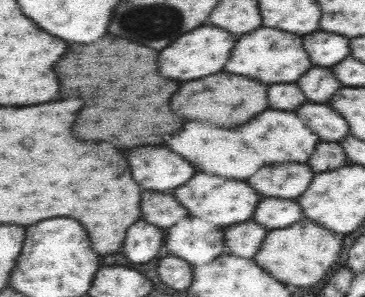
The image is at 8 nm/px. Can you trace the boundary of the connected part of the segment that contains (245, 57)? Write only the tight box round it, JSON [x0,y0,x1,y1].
[224,27,312,85]

